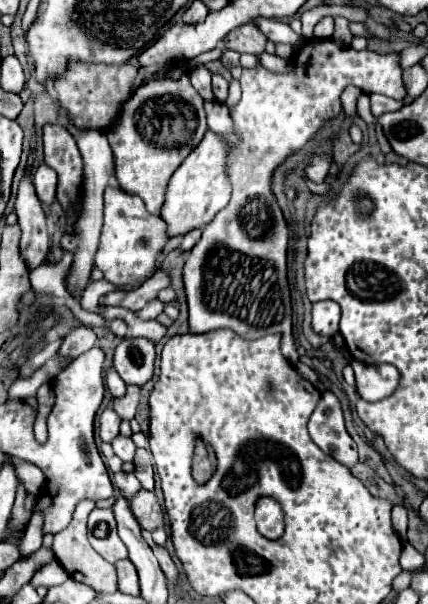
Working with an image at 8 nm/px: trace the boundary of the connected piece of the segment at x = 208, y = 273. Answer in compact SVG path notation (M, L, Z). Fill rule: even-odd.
M307 41L293 55L293 61L293 73L285 75L267 71L265 67L243 69L243 97L231 109L241 135L229 167L233 195L227 207L205 225L203 237L189 251L183 281L191 333L207 333L223 327L247 339L281 333L281 353L295 365L291 291L287 281L289 229L273 193L273 175L323 125L339 117L341 94L347 85L357 85L367 95L381 93L391 99L403 99L405 87L395 53L379 55L369 49L341 49L333 41Z

